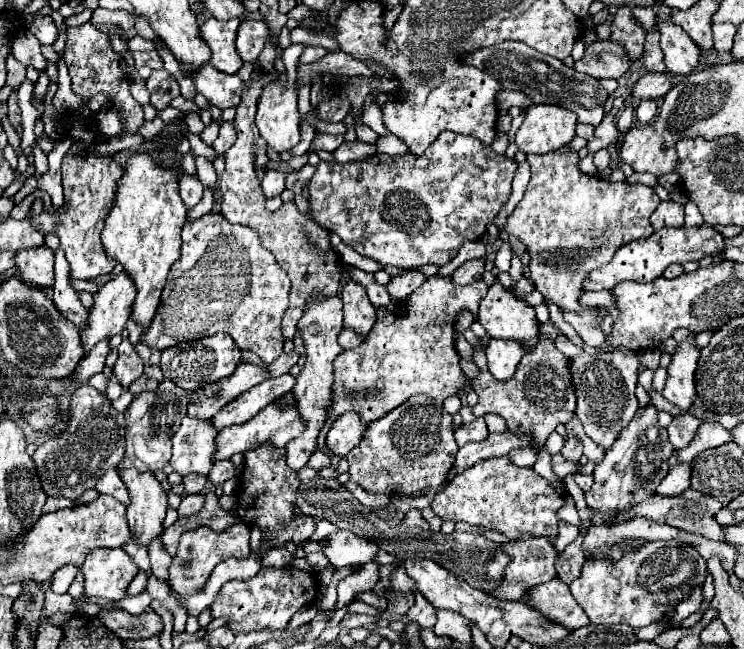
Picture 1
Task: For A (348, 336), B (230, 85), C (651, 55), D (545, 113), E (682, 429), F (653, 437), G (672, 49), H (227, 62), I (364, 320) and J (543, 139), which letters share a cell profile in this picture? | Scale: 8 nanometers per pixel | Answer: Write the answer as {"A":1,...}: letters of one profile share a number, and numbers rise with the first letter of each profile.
{"A":1,"B":2,"C":3,"D":4,"E":5,"F":6,"G":7,"H":8,"I":9,"J":4}

